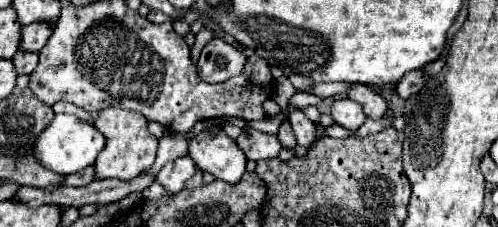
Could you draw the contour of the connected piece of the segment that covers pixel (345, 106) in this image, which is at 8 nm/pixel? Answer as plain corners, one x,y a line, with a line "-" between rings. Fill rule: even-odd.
352,99
334,101
330,115
332,115
332,119
334,119
336,125
340,125
340,127
352,131
352,133
366,121
366,115
360,109
360,103
356,103

